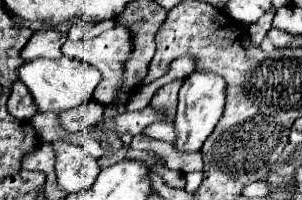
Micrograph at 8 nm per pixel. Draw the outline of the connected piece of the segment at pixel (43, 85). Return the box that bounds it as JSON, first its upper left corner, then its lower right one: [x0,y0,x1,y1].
[18,55,100,113]

